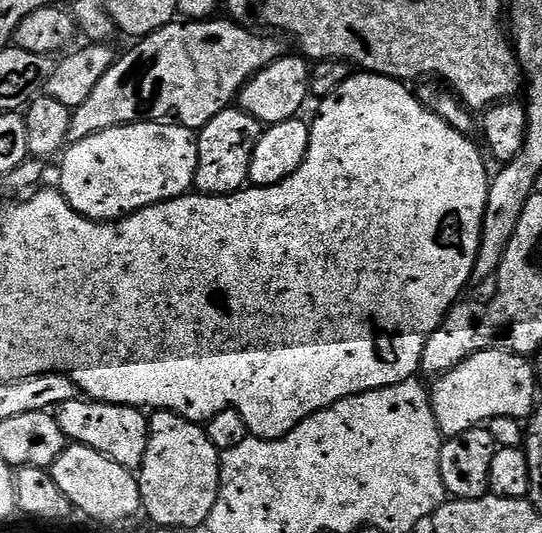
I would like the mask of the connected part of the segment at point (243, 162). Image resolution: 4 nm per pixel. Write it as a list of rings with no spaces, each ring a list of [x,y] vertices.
[[[229,108],[218,112],[210,124],[198,132],[198,168],[195,189],[201,194],[234,194],[245,189],[250,172],[250,160],[262,133],[262,124],[239,108]]]

